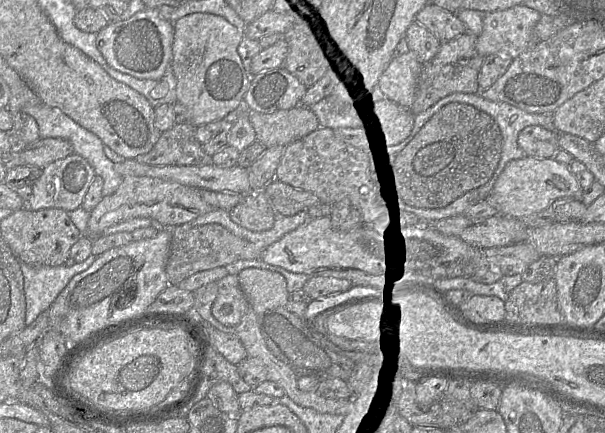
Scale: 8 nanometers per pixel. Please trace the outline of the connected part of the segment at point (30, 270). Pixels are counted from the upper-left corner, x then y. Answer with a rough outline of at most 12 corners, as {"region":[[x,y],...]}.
{"region":[[97,256],[73,265],[20,261],[31,324]]}

